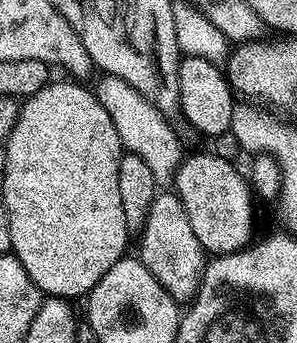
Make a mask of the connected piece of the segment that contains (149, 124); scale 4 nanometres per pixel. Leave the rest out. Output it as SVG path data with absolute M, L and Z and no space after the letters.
M103 76L96 88L96 96L100 104L110 115L114 127L118 130L121 146L134 156L142 158L154 176L157 188L168 189L175 184L177 171L184 160L182 145L172 129L171 123L156 107L132 86L121 78Z

